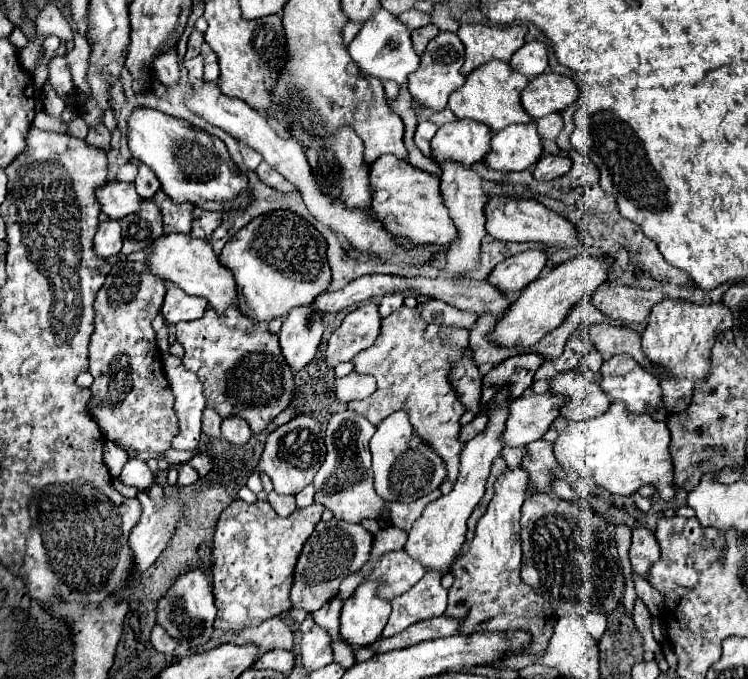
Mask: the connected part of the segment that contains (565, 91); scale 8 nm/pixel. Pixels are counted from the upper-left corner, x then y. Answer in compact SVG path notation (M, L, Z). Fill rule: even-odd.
M543 72L541 76L533 78L521 94L523 108L533 120L543 118L551 112L561 112L569 108L577 98L577 84L571 78L553 72Z

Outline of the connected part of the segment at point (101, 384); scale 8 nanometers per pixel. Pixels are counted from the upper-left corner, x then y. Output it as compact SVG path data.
M117 262L105 286L97 294L95 302L95 332L89 342L89 372L95 382L91 386L91 396L97 400L97 408L91 410L95 422L99 422L103 436L109 442L119 442L131 446L133 450L145 452L167 452L171 450L171 442L179 432L179 420L173 410L175 396L171 392L169 380L163 374L161 352L155 344L155 330L151 320L159 314L165 296L165 282L153 274L149 274L145 262Z

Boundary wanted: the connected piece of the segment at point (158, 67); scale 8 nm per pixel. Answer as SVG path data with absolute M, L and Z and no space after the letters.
M175 50L165 52L163 56L159 56L153 62L153 78L163 82L169 88L177 86L177 82L179 82L179 62L177 62Z

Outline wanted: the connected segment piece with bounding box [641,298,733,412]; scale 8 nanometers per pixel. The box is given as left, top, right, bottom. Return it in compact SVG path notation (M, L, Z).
M665 298L657 302L649 314L647 328L643 332L643 352L655 364L663 366L671 376L661 380L663 402L671 412L683 412L691 404L693 386L707 378L709 372L709 354L717 340L717 334L731 328L731 310L725 304L707 304L699 306L685 300Z

